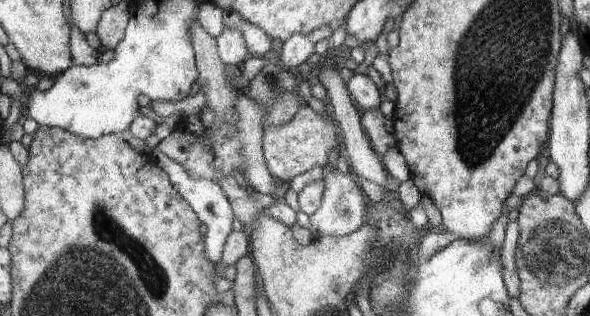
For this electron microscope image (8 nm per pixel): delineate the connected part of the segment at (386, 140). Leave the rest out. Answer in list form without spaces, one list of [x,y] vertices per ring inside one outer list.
[[[379,108],[361,110],[361,125],[376,153],[384,155],[387,150],[396,145],[396,137],[388,127],[388,119]]]

